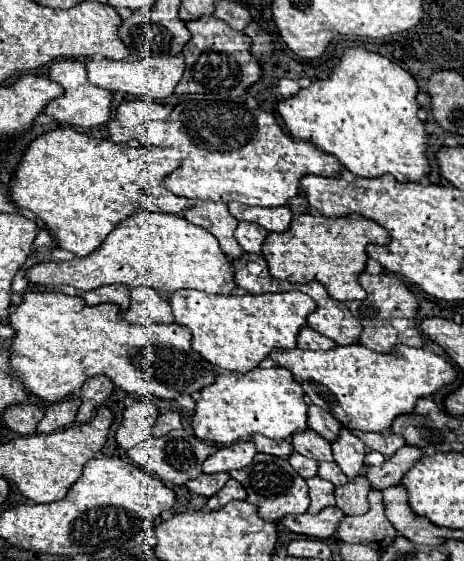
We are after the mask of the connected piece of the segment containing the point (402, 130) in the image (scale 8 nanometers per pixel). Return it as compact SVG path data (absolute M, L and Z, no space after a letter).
M344 47L338 63L326 79L316 79L296 95L278 101L276 111L292 137L310 141L322 151L334 155L356 177L380 177L390 173L402 183L420 181L424 175L428 175L430 167L424 155L428 135L422 127L422 119L418 117L418 105L414 101L416 93L416 81L400 65L364 47Z

